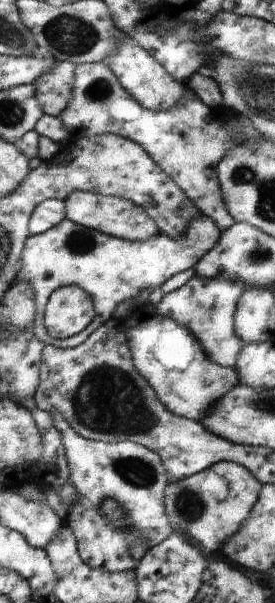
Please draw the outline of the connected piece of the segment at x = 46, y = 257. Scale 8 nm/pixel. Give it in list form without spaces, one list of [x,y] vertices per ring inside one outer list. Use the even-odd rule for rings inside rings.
[[[202,214],[189,223],[189,229],[177,240],[163,233],[145,241],[125,240],[69,219],[45,234],[32,235],[27,241],[23,267],[17,279],[23,283],[31,283],[38,296],[39,310],[35,315],[33,333],[48,346],[76,348],[83,345],[95,330],[110,321],[109,317],[115,311],[117,303],[135,297],[141,289],[159,289],[173,275],[194,268],[197,262],[214,249],[220,237],[221,229],[218,224],[210,216]],[[71,285],[83,287],[95,301],[95,319],[89,323],[83,334],[69,339],[55,339],[49,333],[45,312],[55,291]]]

